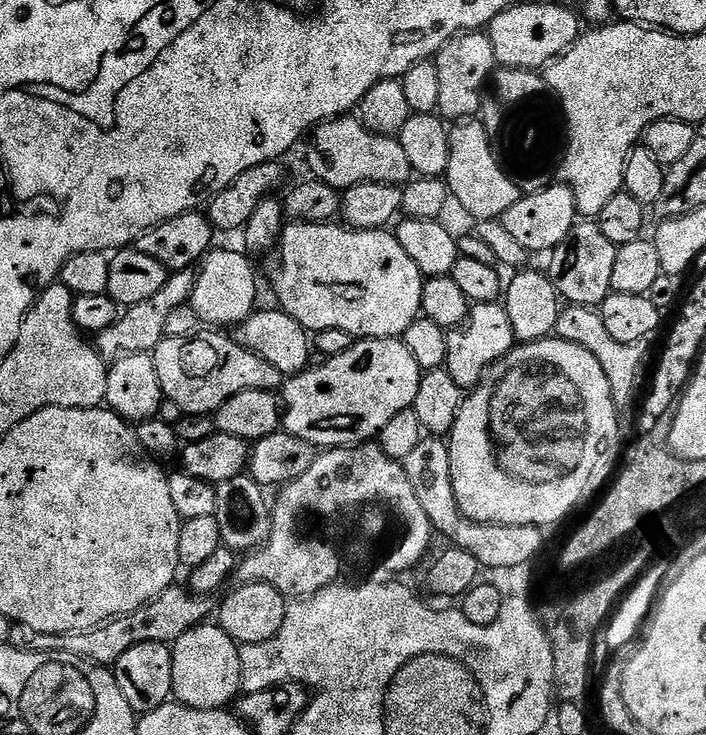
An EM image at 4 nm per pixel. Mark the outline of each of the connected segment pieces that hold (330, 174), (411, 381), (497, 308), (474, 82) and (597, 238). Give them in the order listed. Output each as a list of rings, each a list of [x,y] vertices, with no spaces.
[[[355,115],[337,116],[335,120],[325,120],[323,124],[315,129],[316,136],[316,156],[308,160],[312,167],[311,175],[315,179],[321,180],[330,187],[343,190],[353,188],[356,184],[394,184],[403,186],[413,179],[414,173],[406,158],[405,152],[402,151],[399,139],[396,136],[380,136],[372,132],[369,128],[364,127],[364,123]]]
[[[357,339],[346,354],[329,356],[321,368],[309,367],[297,376],[287,377],[282,384],[282,428],[292,436],[313,444],[317,450],[350,448],[375,441],[380,431],[400,412],[407,412],[416,403],[422,370],[414,362],[414,354],[406,350],[403,339]]]
[[[503,303],[472,304],[467,320],[448,332],[446,370],[461,390],[471,390],[484,379],[489,366],[501,360],[517,343],[514,326],[510,326],[510,314],[506,314]]]
[[[477,30],[457,34],[447,40],[436,53],[434,62],[438,66],[439,93],[438,112],[445,121],[464,122],[480,108],[480,95],[484,92],[484,83],[489,83],[497,67],[494,46],[487,31]]]
[[[577,222],[563,242],[552,249],[552,265],[546,268],[561,301],[583,308],[595,309],[599,306],[612,292],[610,278],[614,271],[616,249],[617,245],[612,244],[606,234],[602,234],[599,223]]]

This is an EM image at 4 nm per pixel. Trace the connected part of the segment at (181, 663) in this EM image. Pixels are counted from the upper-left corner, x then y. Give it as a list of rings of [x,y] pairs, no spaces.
[[[205,622],[199,624],[194,630],[182,634],[182,638],[178,638],[175,644],[171,645],[171,649],[172,661],[174,662],[172,694],[179,703],[198,710],[210,710],[211,708],[227,709],[241,695],[240,649],[236,641],[231,640],[220,629],[219,623]]]

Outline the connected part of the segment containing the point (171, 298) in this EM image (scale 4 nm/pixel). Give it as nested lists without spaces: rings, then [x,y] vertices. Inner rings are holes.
[[[195,267],[169,272],[165,284],[151,298],[146,298],[146,302],[138,302],[134,306],[124,308],[114,322],[114,326],[102,330],[95,337],[94,344],[100,357],[106,362],[115,362],[134,354],[146,356],[155,353],[156,347],[165,340],[169,315],[178,307],[191,301],[196,273]]]

